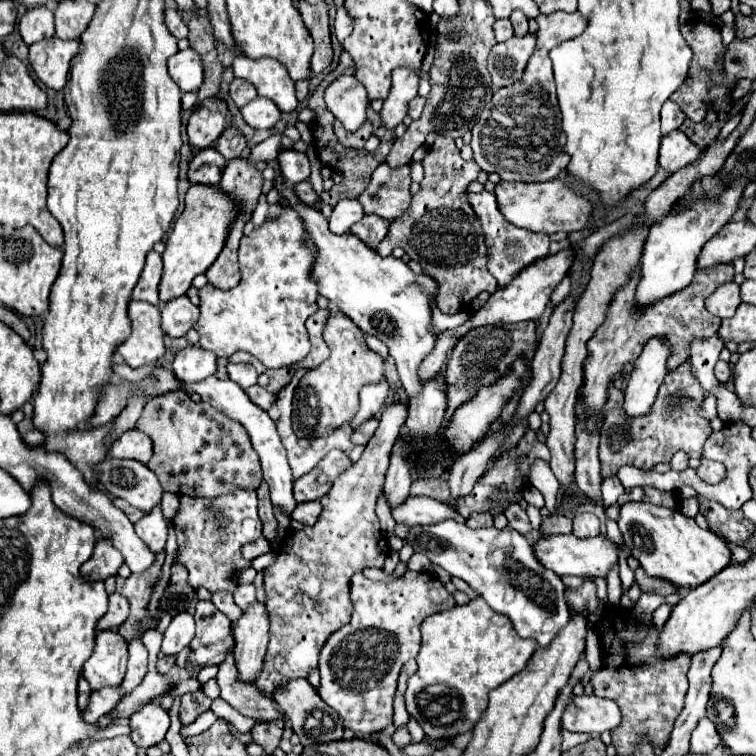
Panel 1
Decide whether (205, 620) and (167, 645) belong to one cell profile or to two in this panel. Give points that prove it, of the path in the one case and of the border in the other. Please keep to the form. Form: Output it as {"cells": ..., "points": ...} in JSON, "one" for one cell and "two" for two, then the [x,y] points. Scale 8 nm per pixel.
{"cells":"two","points":[[176,655],[178,655],[185,647],[188,647],[189,643],[192,642],[192,640],[194,639],[195,618],[193,617],[193,612]]}

